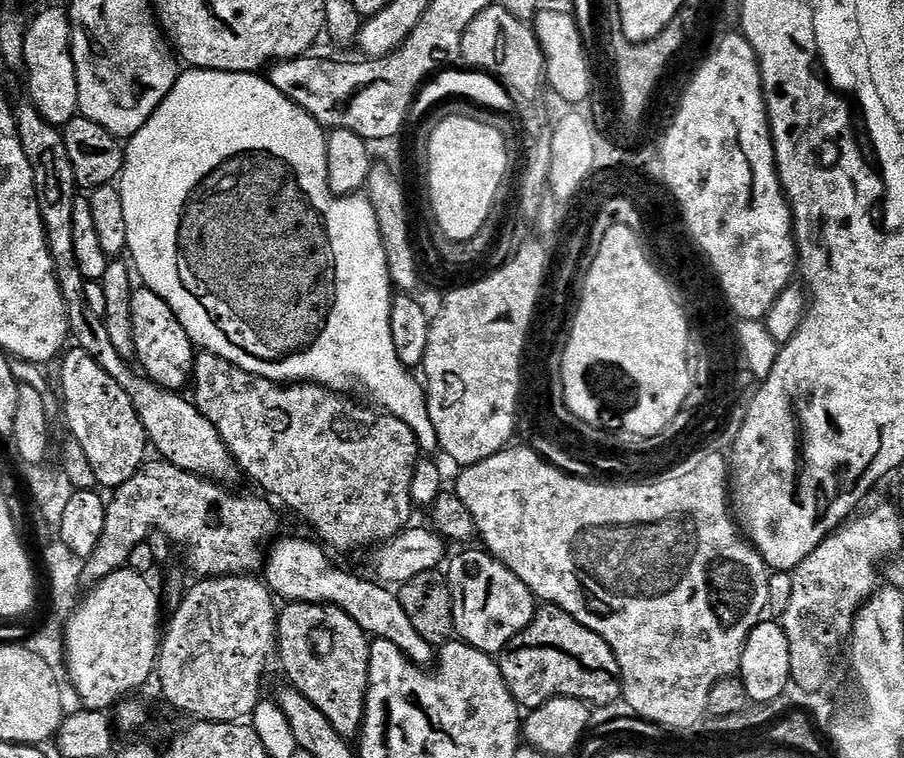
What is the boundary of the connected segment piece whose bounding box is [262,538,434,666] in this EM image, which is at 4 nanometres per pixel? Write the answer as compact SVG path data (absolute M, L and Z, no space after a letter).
M288 538L278 544L273 543L267 549L266 559L262 564L262 579L273 593L281 601L284 599L284 602L293 604L338 606L346 614L350 614L350 618L354 618L354 622L358 622L360 629L368 633L369 637L376 639L377 636L378 639L384 640L385 645L393 644L413 664L424 666L428 661L431 663L434 658L433 645L413 629L410 620L406 618L406 612L402 610L399 595L391 587L375 579L363 580L352 572L335 568L331 558L327 556L329 553L315 539L312 540Z

